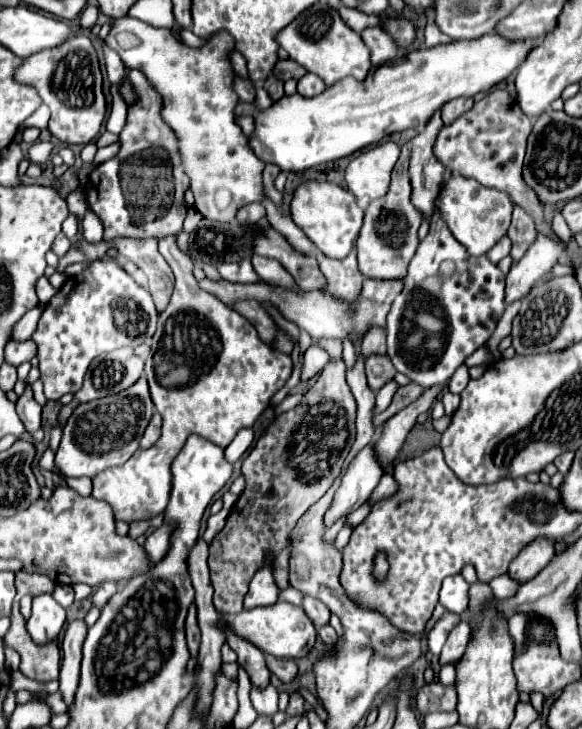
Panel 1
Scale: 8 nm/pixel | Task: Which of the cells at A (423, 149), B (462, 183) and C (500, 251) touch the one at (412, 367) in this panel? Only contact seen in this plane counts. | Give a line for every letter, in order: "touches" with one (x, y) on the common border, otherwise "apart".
A: touches (433, 208)
B: touches (453, 235)
C: touches (490, 260)

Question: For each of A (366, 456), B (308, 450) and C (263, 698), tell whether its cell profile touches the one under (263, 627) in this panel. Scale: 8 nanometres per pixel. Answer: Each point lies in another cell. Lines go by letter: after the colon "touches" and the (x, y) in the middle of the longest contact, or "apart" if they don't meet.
A: apart
B: touches (231, 613)
C: apart

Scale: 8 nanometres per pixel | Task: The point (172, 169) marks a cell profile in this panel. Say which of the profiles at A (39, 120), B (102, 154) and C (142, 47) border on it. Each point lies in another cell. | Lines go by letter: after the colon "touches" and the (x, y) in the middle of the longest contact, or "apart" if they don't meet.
A: apart
B: touches (112, 156)
C: touches (165, 121)

